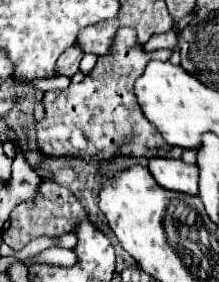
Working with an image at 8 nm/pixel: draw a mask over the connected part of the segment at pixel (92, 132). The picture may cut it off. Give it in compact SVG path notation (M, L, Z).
M123 27L117 31L113 53L101 57L81 83L71 83L63 91L47 91L43 95L45 117L37 125L39 151L47 155L109 159L113 155L157 157L161 155L161 149L167 149L169 157L181 157L185 149L171 147L157 131L153 131L153 127L149 127L149 121L141 115L133 95L133 83L141 75L141 69L145 69L151 59L167 61L169 55L171 49L145 53L133 35L133 29Z

